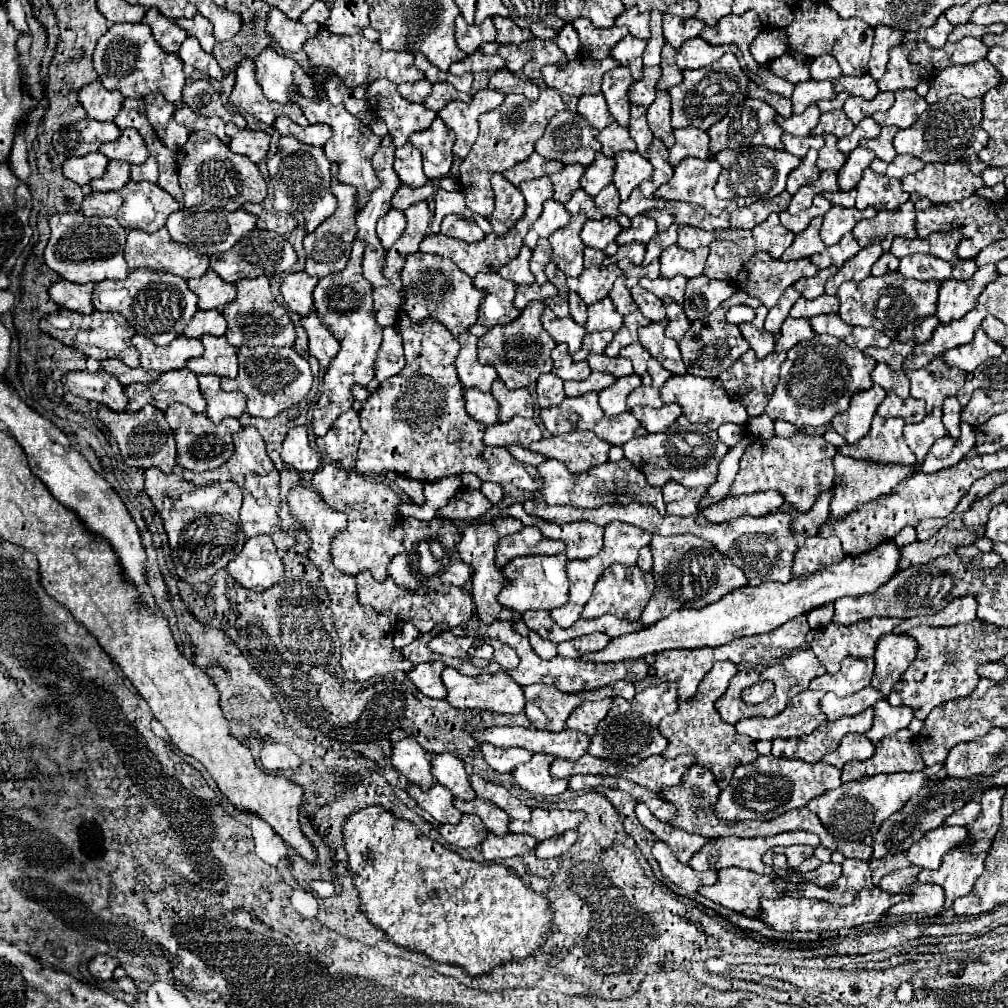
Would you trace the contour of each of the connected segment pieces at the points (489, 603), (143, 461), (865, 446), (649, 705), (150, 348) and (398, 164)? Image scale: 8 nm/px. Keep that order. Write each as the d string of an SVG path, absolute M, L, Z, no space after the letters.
M496 518L496 520L488 520L488 522L482 522L482 524L470 524L466 526L466 530L462 532L462 540L458 544L458 552L460 552L460 558L472 566L474 570L474 576L472 576L472 594L474 594L474 604L476 604L476 614L486 622L490 624L492 620L496 620L502 612L502 604L498 604L496 596L498 592L504 588L504 574L500 568L496 568L494 564L494 544L502 538L502 536L508 536L508 534L514 534L522 528L524 524L520 520L514 520L514 518Z
M102 406L98 409L97 414L102 424L108 430L112 430L112 436L120 446L122 460L126 462L126 466L132 466L132 468L150 468L150 466L168 468L168 466L164 466L164 460L170 458L170 472L176 468L176 440L168 428L168 422L164 420L162 410L158 410L154 406L144 406L138 412L132 412L132 410L114 412L114 410Z
M876 414L868 436L864 436L854 444L842 444L838 452L856 460L876 462L880 466L888 466L888 464L912 466L916 464L916 456L904 442L902 428L904 428L904 420L882 418Z
M658 684L652 688L646 688L638 692L630 702L624 698L614 698L612 708L608 710L608 716L600 720L598 730L594 738L590 738L588 752L600 758L606 758L610 762L616 762L620 766L626 764L638 764L640 760L662 754L666 750L666 738L658 730L658 722L666 714L674 714L678 710L678 696L674 684Z
M136 334L132 338L132 344L140 352L140 360L142 360L140 366L144 370L160 372L160 374L168 370L184 368L190 358L196 358L204 352L204 346L198 338L186 338L186 336L178 336L168 346L156 346L144 336Z
M410 142L404 144L402 148L396 148L394 170L404 184L414 186L414 188L426 184L426 180L428 180L422 170L422 156Z

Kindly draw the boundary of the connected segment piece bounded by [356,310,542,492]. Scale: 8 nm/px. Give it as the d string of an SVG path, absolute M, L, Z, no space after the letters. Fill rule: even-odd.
M400 310L396 328L404 338L406 366L400 374L384 380L370 398L362 404L360 424L364 430L356 470L362 476L378 478L388 470L422 482L440 480L448 474L472 472L482 482L512 484L520 490L536 492L542 482L534 466L512 460L512 454L502 450L484 450L484 424L472 420L464 408L464 386L458 380L454 358L458 356L458 340L436 318L426 318L416 324ZM416 380L428 380L436 392L440 392L440 408L436 408L436 396L432 392L412 392Z

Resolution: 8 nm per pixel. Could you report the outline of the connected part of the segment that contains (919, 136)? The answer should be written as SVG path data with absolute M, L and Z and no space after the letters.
M948 96L930 104L924 114L908 130L898 130L894 136L894 148L898 154L910 154L922 162L956 162L978 154L988 144L988 134L980 128L982 98Z

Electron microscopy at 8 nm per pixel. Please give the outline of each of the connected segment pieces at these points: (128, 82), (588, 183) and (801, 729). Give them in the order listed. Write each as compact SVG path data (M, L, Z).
M140 22L140 24L112 24L108 28L108 32L98 40L98 46L94 50L94 68L100 74L100 82L108 90L118 90L126 98L144 98L152 92L160 92L170 102L182 100L182 88L186 84L186 76L184 76L184 70L182 70L182 60L176 54L164 52L156 44L154 36L152 36L152 30L144 22Z
M598 152L596 160L590 166L586 166L586 172L580 178L580 184L584 192L594 198L604 186L612 184L612 176L614 176L614 158L606 158Z
M804 690L796 694L786 708L772 718L746 718L736 724L736 730L752 740L776 740L776 738L798 738L812 732L826 718L820 710L824 692Z

